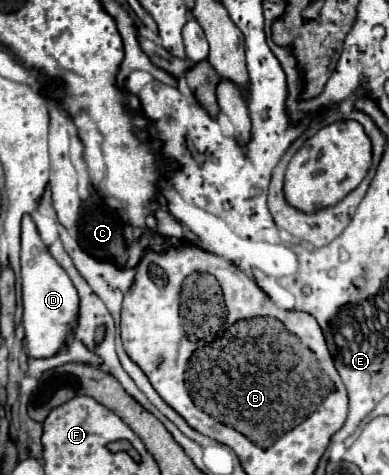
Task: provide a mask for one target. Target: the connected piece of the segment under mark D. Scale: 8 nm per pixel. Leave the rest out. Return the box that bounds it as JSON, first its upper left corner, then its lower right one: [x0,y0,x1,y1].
[21,214,77,358]

